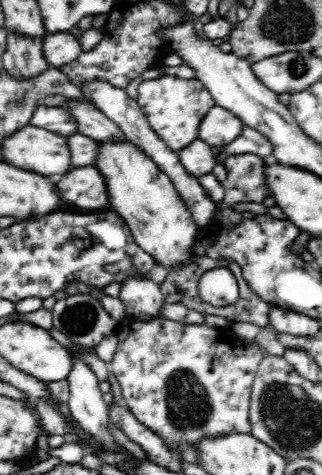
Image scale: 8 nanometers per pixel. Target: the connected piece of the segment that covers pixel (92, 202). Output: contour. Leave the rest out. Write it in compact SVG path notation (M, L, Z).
M76 167L57 183L65 202L79 207L102 211L109 208L107 179L99 167Z

